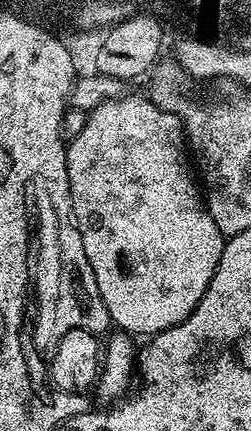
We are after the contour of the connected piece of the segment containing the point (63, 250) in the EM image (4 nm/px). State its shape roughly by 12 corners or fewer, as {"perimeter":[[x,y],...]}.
{"perimeter":[[37,219],[36,351],[112,322],[75,219]]}

